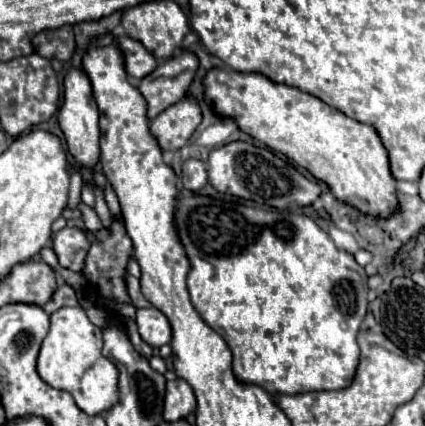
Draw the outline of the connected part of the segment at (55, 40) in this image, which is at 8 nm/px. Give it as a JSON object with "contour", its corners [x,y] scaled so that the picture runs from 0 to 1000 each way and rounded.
{"contour":[[[144,61],[129,70],[101,70],[78,89],[78,113],[111,141],[134,136],[139,146],[162,146],[176,122],[172,66]]]}

